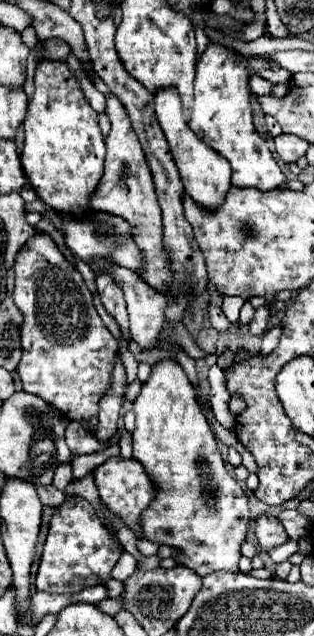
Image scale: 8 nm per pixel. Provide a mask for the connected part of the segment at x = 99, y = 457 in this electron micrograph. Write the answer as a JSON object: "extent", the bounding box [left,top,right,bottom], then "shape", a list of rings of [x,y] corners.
{"extent":[72,445,120,479],"shape":[[[110,445],[108,449],[104,449],[104,451],[100,451],[100,453],[74,457],[74,459],[72,459],[72,475],[74,475],[74,479],[82,479],[86,473],[94,471],[100,463],[104,463],[104,461],[110,459],[112,455],[120,455],[120,447],[118,447],[118,445]]]}

